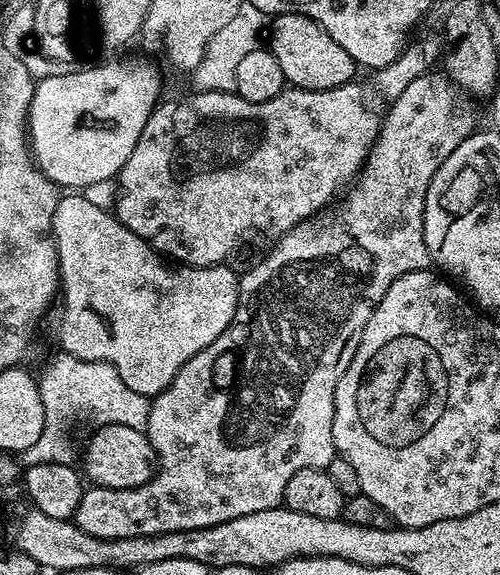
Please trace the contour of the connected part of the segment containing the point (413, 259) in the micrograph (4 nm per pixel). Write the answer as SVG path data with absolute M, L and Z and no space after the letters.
M430 72L419 76L419 80L411 80L411 84L407 84L407 88L403 88L403 92L399 92L399 96L392 99L390 106L393 107L389 112L387 110L384 113L381 130L377 133L377 139L369 150L369 155L365 157L365 164L355 181L348 187L349 202L342 204L341 211L326 226L302 224L290 230L289 233L281 235L276 239L274 246L277 247L262 262L255 263L246 274L240 275L238 298L243 298L243 306L247 306L247 316L239 328L241 330L239 344L233 344L233 350L225 352L229 358L227 360L229 362L229 380L227 380L227 370L225 370L225 382L219 382L221 386L217 386L225 394L223 418L219 418L219 416L213 418L211 412L201 412L203 394L199 396L199 386L197 386L197 357L191 356L191 360L187 360L181 365L175 377L167 383L164 390L157 393L157 397L152 399L149 404L149 414L144 432L149 437L149 443L157 460L153 478L147 480L147 484L143 484L139 488L112 490L102 486L93 486L86 489L82 493L75 513L75 523L80 530L96 538L115 540L131 536L155 536L167 532L187 532L195 528L211 528L215 524L235 520L235 516L251 516L251 512L263 512L282 505L285 501L287 480L291 480L291 476L295 476L295 472L324 470L329 467L331 460L338 457L333 435L335 388L339 384L343 372L347 372L347 368L359 348L359 340L363 336L363 328L367 328L367 320L371 320L371 312L379 304L379 300L383 300L387 288L391 288L391 284L395 284L395 280L399 280L399 276L403 276L407 272L430 269L431 259L427 252L427 240L423 236L423 212L427 200L427 188L431 184L439 164L443 164L443 160L447 160L447 156L451 156L451 152L455 152L455 148L459 148L459 144L463 144L463 140L478 129L477 114L468 101L472 102L444 72Z

